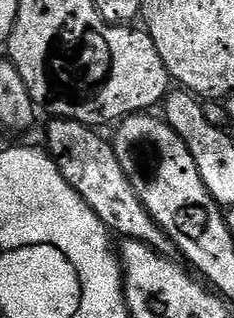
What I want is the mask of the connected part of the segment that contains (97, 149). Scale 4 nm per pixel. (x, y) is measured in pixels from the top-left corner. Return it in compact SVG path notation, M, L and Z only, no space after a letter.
M74 119L52 120L45 139L49 156L55 161L59 173L91 205L91 209L102 219L110 232L121 234L125 239L143 241L151 249L155 249L160 255L172 256L175 248L173 242L167 237L167 233L147 213L143 201L139 201L139 193L131 185L127 173L123 171L123 165L119 165L119 157L115 157L115 149L108 138L104 139L100 130L86 127L85 124Z

